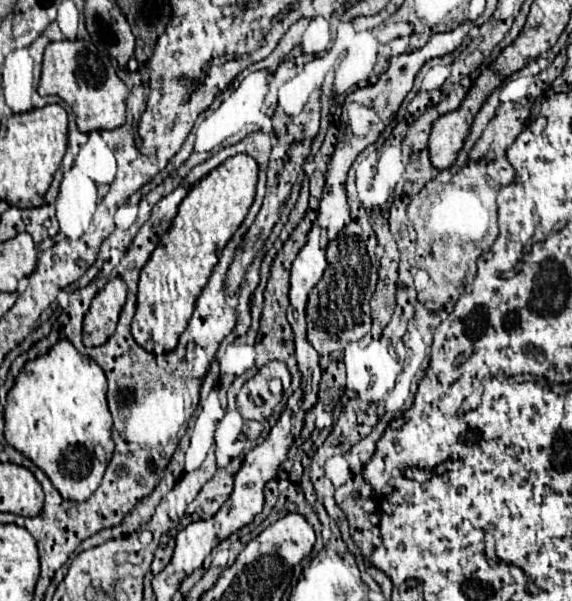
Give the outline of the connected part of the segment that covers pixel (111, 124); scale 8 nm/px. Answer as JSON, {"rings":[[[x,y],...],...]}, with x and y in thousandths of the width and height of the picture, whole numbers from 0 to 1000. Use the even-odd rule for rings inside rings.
{"rings":[[[133,65],[133,68],[87,72],[77,85],[77,111],[66,155],[108,161],[126,178],[133,208],[147,221],[203,215],[220,201],[224,148],[206,131],[192,95],[175,88],[171,78],[157,68]]]}

